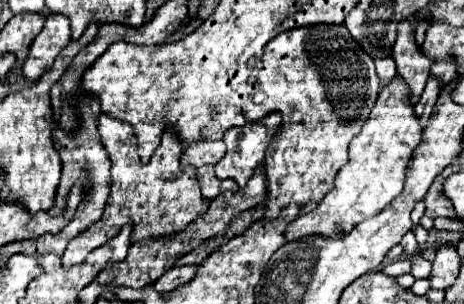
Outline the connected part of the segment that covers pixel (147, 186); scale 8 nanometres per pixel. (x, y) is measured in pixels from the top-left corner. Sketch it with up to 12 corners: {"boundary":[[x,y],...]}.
{"boundary":[[99,116],[111,160],[103,218],[73,238],[81,264],[127,224],[131,244],[181,232],[209,208],[181,140],[141,164],[133,128]]}

